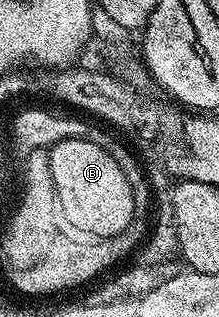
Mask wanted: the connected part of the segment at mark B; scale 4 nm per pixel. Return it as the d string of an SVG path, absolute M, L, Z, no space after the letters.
M64 139L49 148L52 180L55 184L56 194L60 197L60 207L74 228L88 231L88 235L114 237L124 227L135 224L134 186L120 171L120 163L104 147L84 139Z

